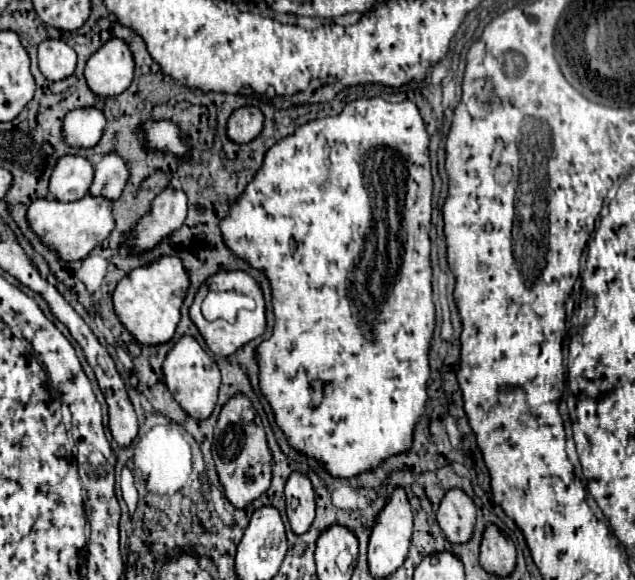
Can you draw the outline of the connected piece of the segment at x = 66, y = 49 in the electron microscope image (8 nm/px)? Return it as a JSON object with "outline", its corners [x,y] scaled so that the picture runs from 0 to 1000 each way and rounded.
{"outline":[[[69,69],[60,79],[60,114],[79,141],[107,134],[120,117],[120,90],[98,69]]]}

